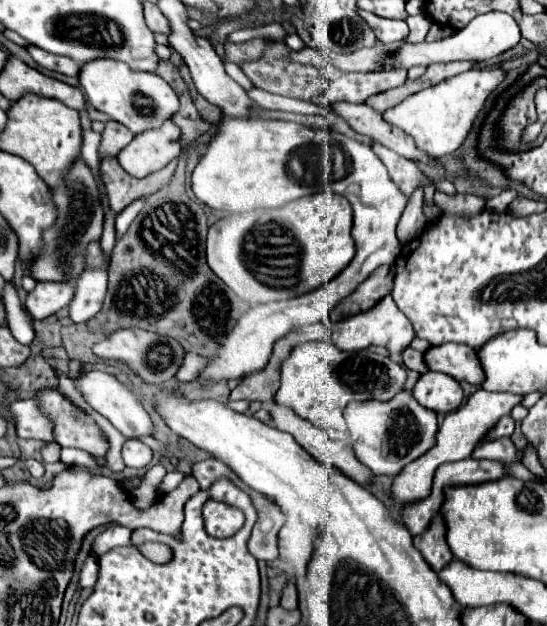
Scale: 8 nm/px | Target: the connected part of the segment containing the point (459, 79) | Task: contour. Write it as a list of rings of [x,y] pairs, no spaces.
[[[469,70],[463,74],[457,74],[453,78],[443,80],[437,86],[431,86],[427,90],[421,90],[407,100],[403,100],[399,106],[389,108],[383,118],[397,128],[403,128],[409,136],[413,136],[415,144],[423,148],[423,152],[431,152],[431,156],[447,156],[455,152],[465,138],[469,136],[475,118],[485,108],[487,98],[497,92],[503,86],[503,80],[507,78],[505,70]]]

